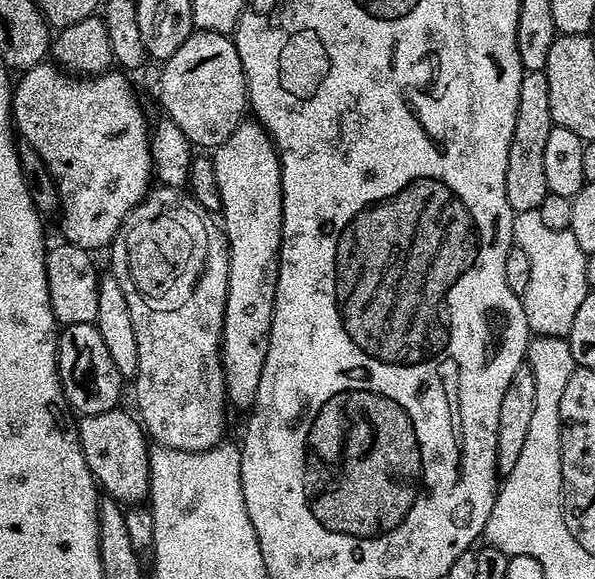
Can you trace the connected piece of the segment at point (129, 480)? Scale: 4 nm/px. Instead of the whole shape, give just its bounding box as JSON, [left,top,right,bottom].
[77,409,149,505]

